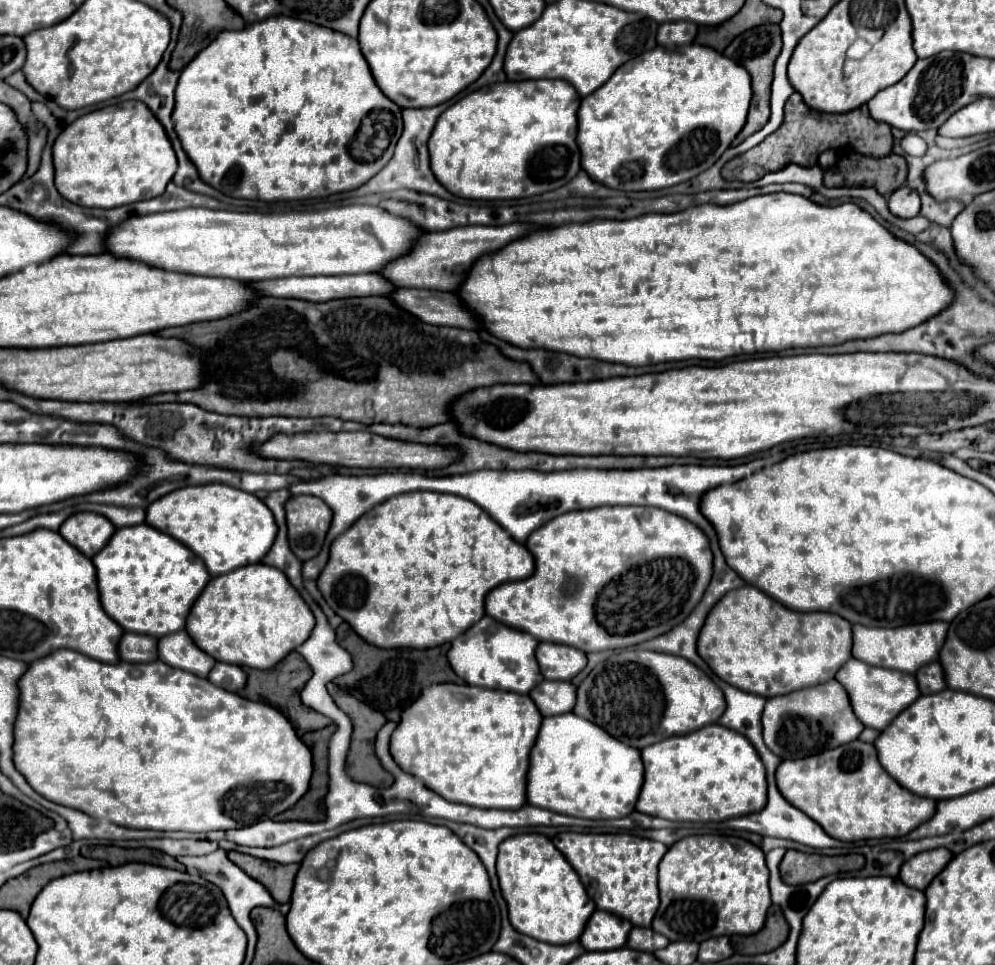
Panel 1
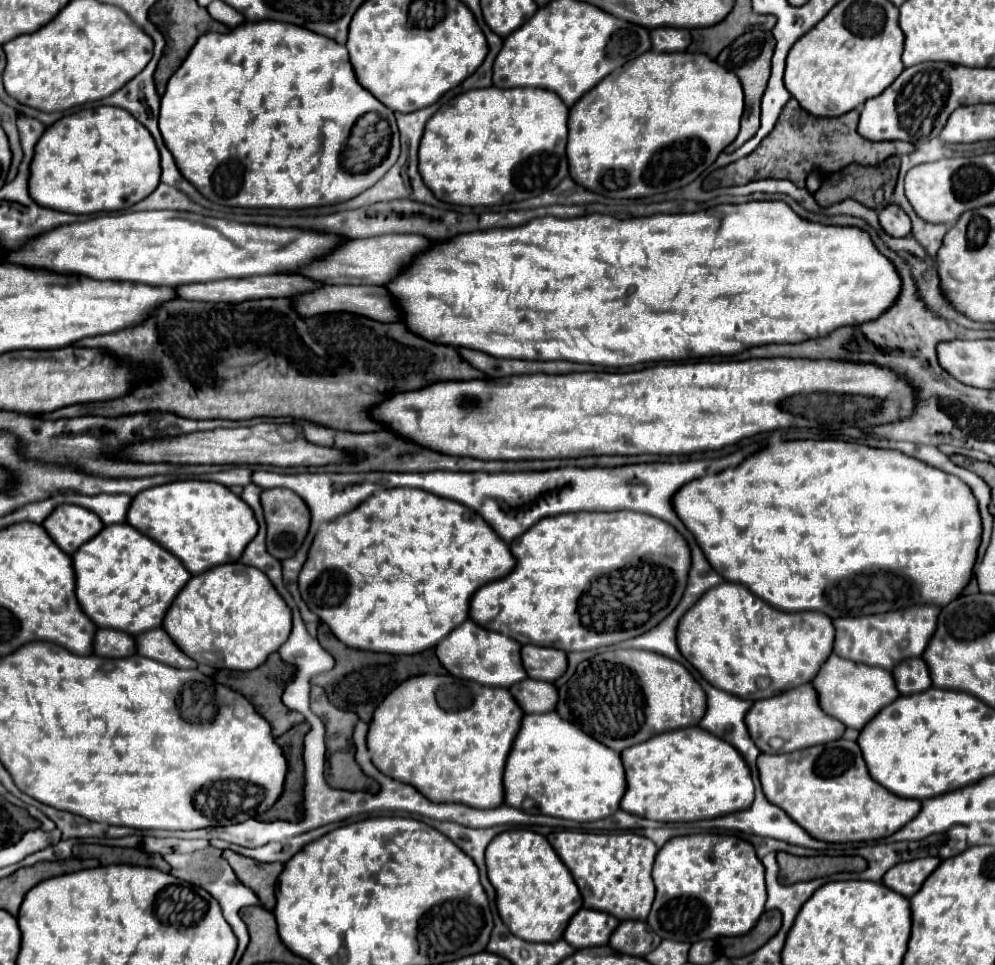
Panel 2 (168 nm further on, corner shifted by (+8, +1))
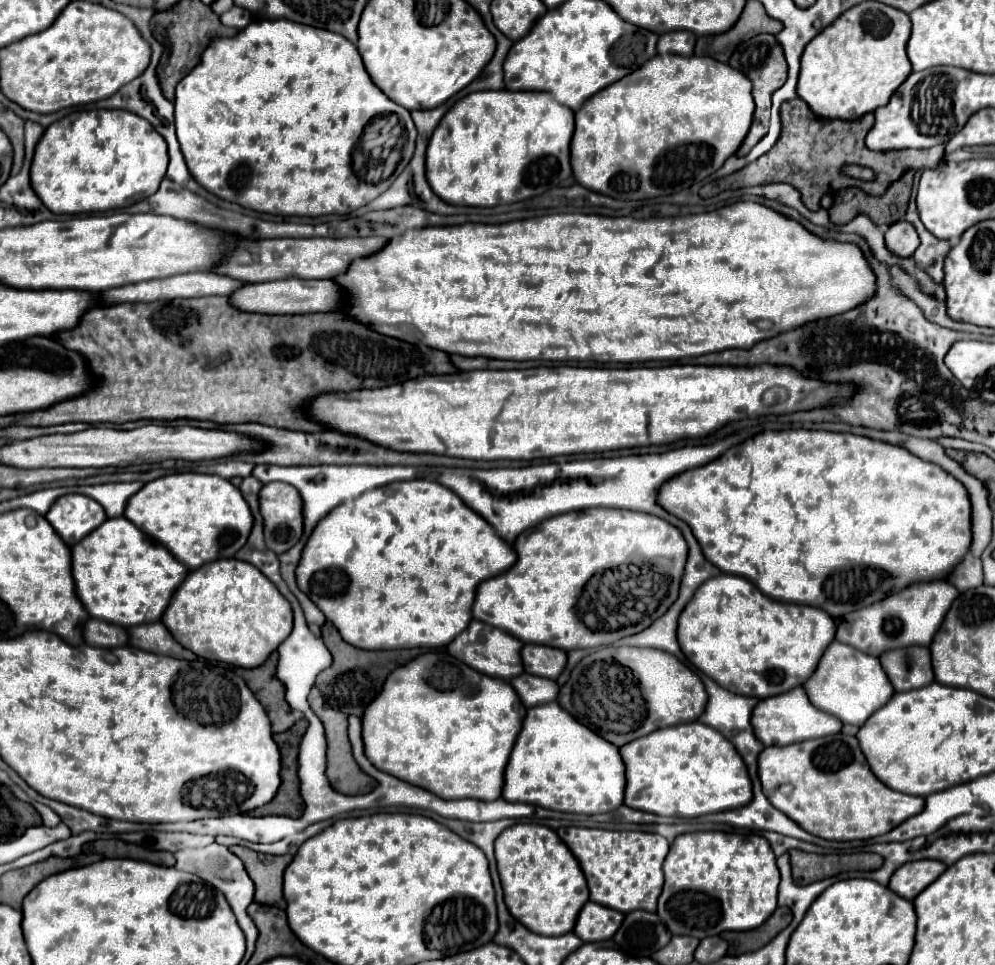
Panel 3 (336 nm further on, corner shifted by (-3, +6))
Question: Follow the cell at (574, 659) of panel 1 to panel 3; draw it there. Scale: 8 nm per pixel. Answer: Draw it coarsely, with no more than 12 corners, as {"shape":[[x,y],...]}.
{"shape":[[529,643],[521,657],[527,673],[557,679],[567,653]]}

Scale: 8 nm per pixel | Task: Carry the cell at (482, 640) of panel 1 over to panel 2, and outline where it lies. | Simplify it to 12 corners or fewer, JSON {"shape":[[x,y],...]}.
{"shape":[[466,620],[436,646],[456,678],[510,688],[522,646]]}

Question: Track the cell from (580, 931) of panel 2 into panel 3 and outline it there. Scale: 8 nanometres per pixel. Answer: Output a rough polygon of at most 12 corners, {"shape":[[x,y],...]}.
{"shape":[[589,901],[573,933],[585,943],[611,939],[625,915]]}

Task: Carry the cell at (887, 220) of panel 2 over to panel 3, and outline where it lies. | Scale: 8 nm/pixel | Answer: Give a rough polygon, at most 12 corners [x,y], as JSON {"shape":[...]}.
{"shape":[[909,221],[891,223],[887,247],[909,257],[919,247],[919,235]]}

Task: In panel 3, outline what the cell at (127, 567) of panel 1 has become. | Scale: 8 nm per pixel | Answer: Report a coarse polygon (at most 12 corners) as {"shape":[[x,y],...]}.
{"shape":[[125,517],[71,553],[89,615],[161,621],[189,569]]}

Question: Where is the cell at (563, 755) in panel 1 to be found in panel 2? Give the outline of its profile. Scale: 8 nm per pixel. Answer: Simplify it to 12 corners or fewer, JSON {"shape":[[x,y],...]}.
{"shape":[[558,712],[524,714],[506,804],[588,822],[626,792],[618,752]]}

